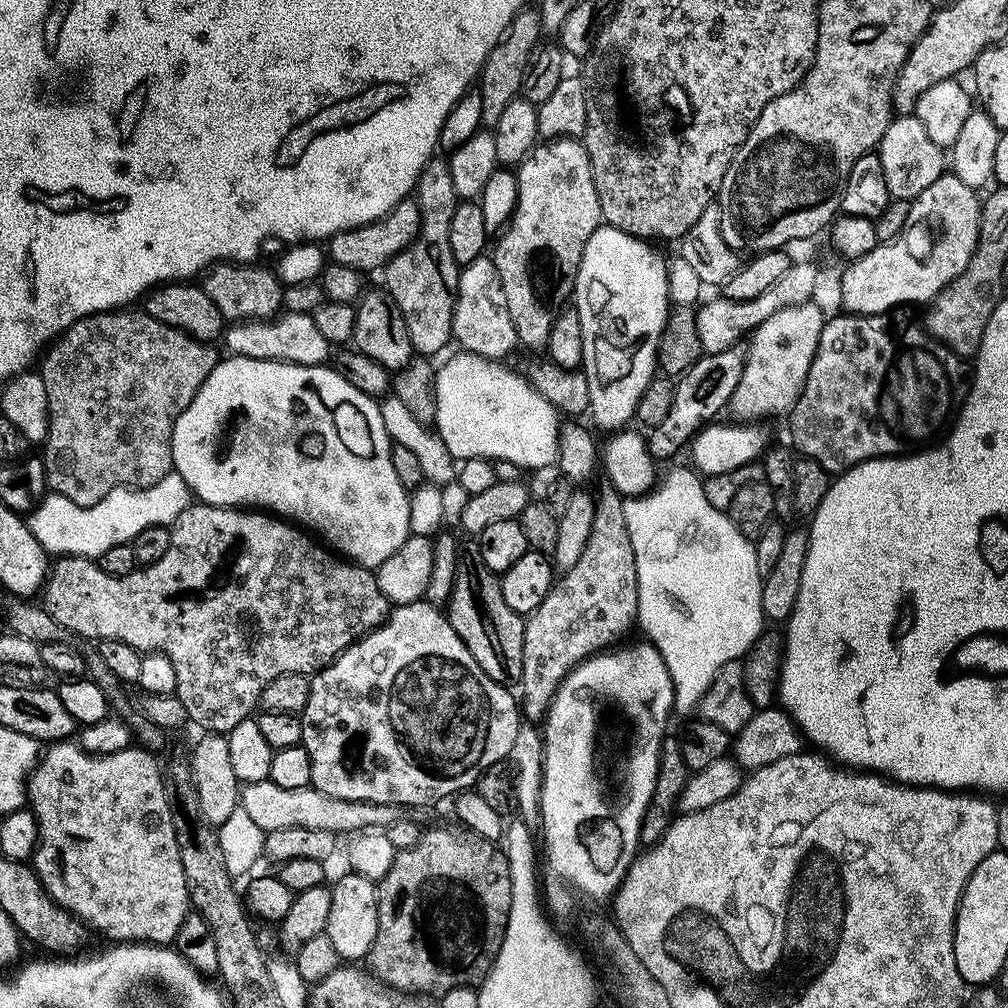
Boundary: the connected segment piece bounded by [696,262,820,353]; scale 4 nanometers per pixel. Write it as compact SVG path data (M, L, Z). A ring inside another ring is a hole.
M793 262L790 270L786 270L786 274L780 275L762 294L758 294L758 298L750 298L746 302L717 298L717 300L710 301L709 304L701 303L696 313L696 322L698 338L701 339L703 351L705 353L721 352L737 347L741 343L740 339L744 340L772 314L786 310L787 307L798 307L802 303L811 301L819 280L820 276L816 273L814 265Z

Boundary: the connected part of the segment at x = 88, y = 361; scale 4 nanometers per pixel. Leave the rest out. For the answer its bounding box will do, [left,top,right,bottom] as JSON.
[38,310,218,507]

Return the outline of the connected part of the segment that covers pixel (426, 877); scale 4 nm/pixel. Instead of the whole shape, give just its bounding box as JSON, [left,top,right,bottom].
[366,826,510,998]

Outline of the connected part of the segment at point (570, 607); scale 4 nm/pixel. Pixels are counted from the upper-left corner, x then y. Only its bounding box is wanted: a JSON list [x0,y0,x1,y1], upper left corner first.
[519,486,638,721]

